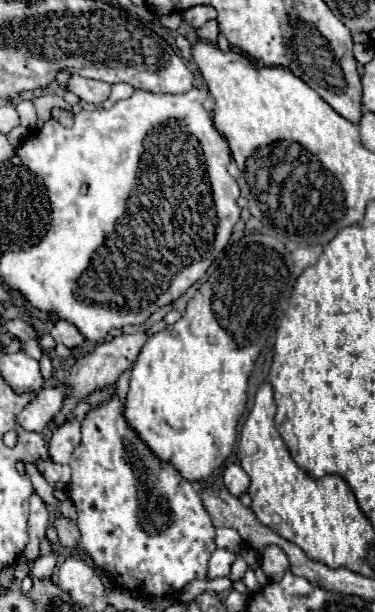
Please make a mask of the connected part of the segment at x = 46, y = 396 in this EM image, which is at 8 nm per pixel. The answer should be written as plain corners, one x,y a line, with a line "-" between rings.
64,382
60,386
42,388
36,394
36,398
18,414
18,422
26,430
34,430
34,432
46,430
46,426
52,422
52,416
60,412
60,404
64,404
64,396
68,396
68,384

